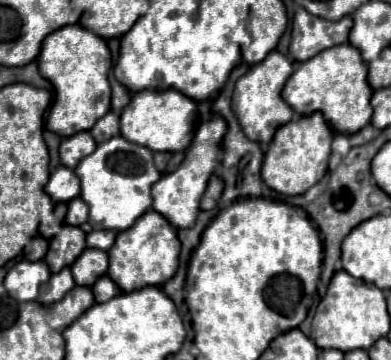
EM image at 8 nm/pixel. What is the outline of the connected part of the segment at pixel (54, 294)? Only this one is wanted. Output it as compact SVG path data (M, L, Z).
M64 268L58 274L52 274L52 278L44 286L40 286L38 302L46 306L52 302L58 302L60 298L64 298L64 294L68 294L68 290L72 290L72 286L74 286L72 272L70 268Z

